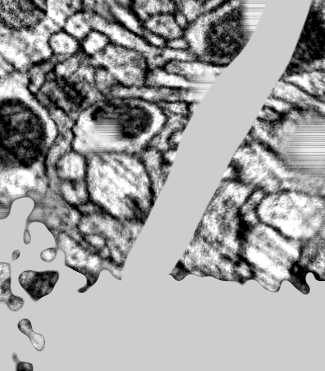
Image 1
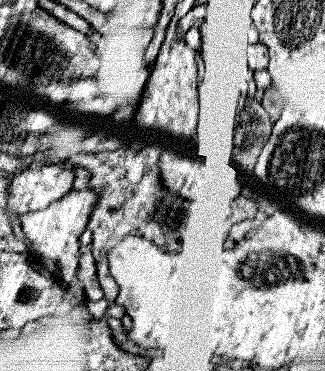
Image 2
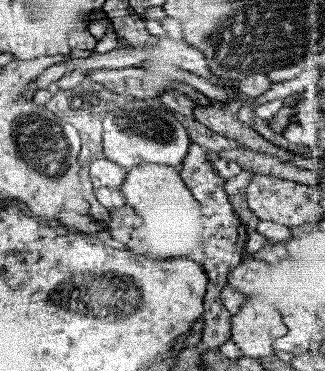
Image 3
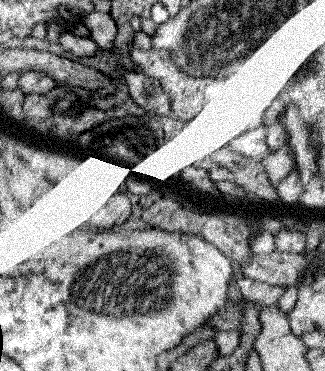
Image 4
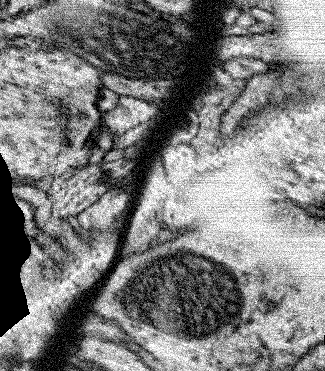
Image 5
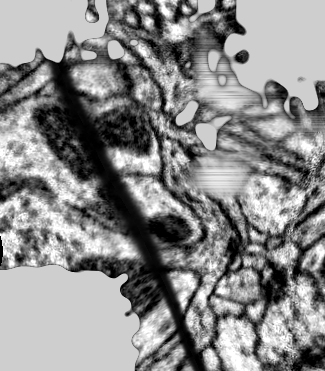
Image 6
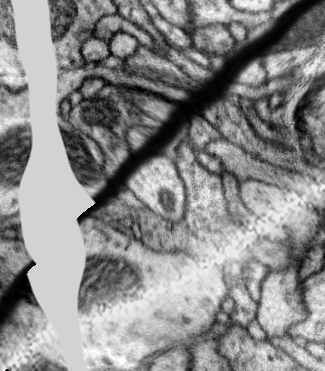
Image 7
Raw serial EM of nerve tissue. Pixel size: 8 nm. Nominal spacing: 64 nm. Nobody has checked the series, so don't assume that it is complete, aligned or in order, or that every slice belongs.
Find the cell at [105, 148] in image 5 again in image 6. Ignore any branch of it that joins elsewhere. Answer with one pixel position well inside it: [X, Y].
[277, 128]

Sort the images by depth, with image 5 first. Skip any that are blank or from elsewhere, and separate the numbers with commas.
5, 4, 6, 3, 7, 1, 2

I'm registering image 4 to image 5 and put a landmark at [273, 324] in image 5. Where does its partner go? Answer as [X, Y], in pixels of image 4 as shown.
[46, 321]

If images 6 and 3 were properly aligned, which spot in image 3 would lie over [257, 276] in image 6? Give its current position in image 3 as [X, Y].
[275, 265]

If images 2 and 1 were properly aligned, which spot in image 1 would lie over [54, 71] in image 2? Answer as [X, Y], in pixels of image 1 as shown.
[225, 49]

